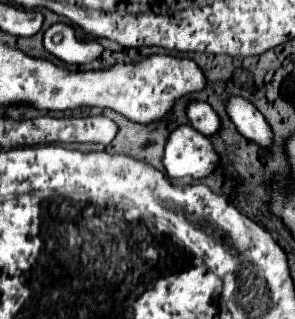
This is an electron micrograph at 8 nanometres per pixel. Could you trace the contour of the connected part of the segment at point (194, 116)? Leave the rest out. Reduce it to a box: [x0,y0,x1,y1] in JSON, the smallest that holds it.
[187,102,219,136]

